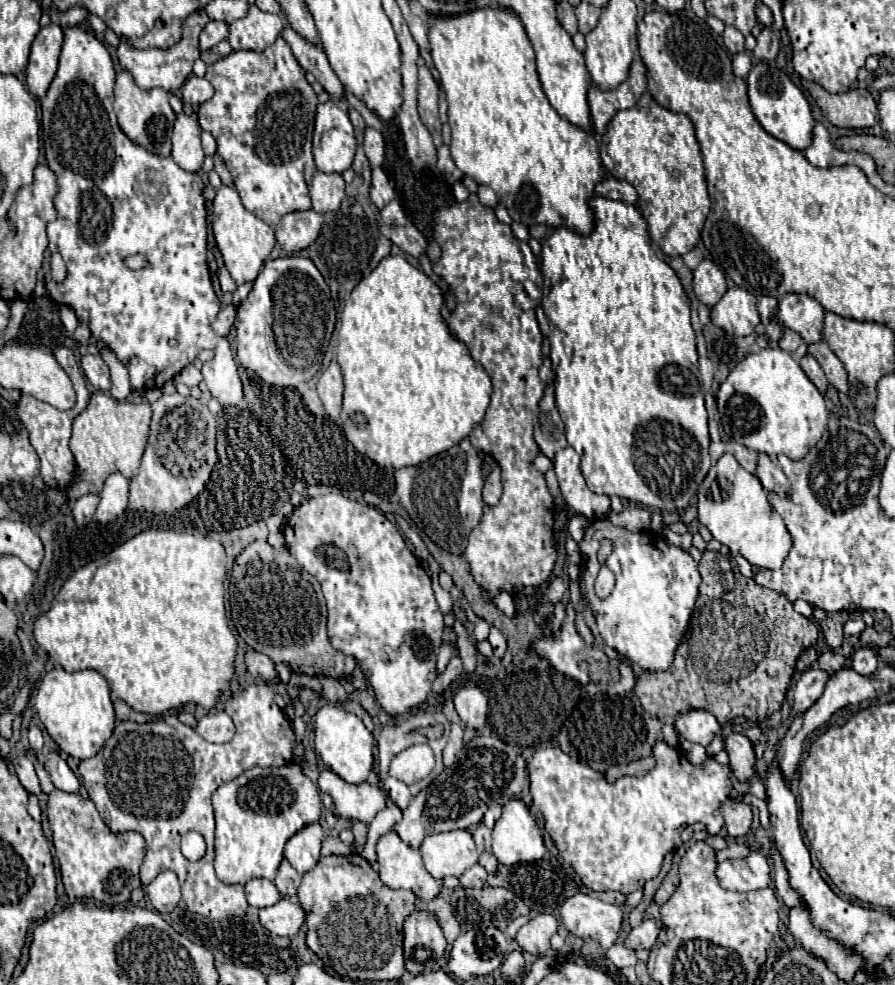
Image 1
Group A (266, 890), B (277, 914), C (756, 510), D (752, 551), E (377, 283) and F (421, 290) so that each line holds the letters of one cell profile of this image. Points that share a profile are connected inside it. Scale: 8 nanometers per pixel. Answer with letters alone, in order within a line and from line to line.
A
B
C D
E F

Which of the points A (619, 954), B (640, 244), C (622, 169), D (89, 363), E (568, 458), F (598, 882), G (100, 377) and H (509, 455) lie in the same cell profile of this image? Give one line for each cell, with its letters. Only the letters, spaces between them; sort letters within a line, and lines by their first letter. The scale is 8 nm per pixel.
A
B
C
D G
E
F
H

